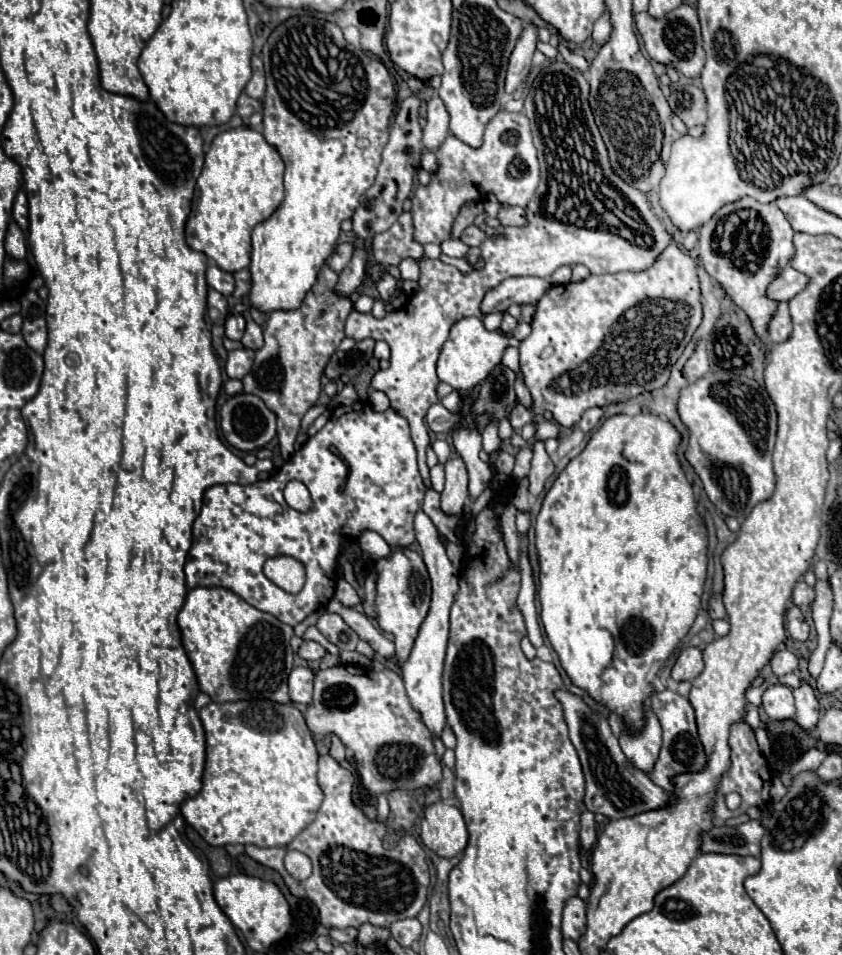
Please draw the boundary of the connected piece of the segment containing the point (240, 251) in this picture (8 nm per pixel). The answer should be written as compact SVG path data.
M235 127L219 133L213 143L209 153L205 155L205 165L203 171L197 179L197 189L193 195L193 205L191 205L191 215L185 225L185 239L187 245L195 251L205 253L211 257L223 271L235 273L245 267L249 267L251 261L251 225L255 221L263 221L279 201L285 197L283 177L285 165L279 151L265 141L261 133L257 133L251 127Z

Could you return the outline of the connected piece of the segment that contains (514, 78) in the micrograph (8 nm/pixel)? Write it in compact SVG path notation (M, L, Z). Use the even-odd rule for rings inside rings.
M527 25L521 33L521 39L517 41L511 57L509 57L509 69L507 69L507 79L505 79L505 93L511 95L523 81L523 77L531 69L531 59L535 53L535 43L537 43L537 27Z

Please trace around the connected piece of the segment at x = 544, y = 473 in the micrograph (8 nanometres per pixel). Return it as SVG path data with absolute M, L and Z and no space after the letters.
M537 441L533 445L533 461L531 461L531 473L529 473L529 483L531 483L529 491L533 495L539 495L543 491L545 481L551 477L553 469L555 469L553 461L551 461L551 457L545 451L543 441Z

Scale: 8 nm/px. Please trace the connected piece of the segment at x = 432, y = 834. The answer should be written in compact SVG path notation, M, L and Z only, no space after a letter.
M437 801L425 807L421 819L421 841L439 857L457 857L467 845L467 825L455 805Z

